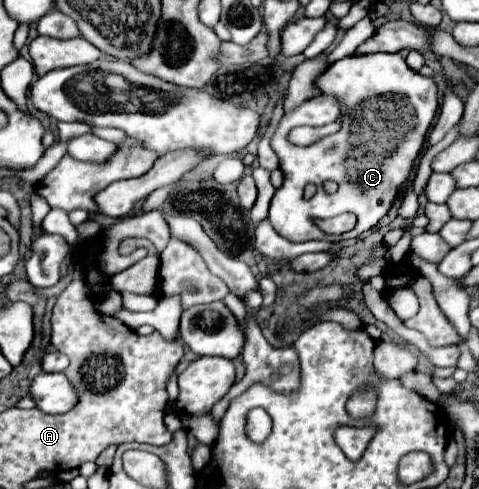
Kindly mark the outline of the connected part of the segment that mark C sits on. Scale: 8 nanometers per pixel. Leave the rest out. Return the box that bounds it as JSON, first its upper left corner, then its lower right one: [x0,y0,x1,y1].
[268,52,438,242]

